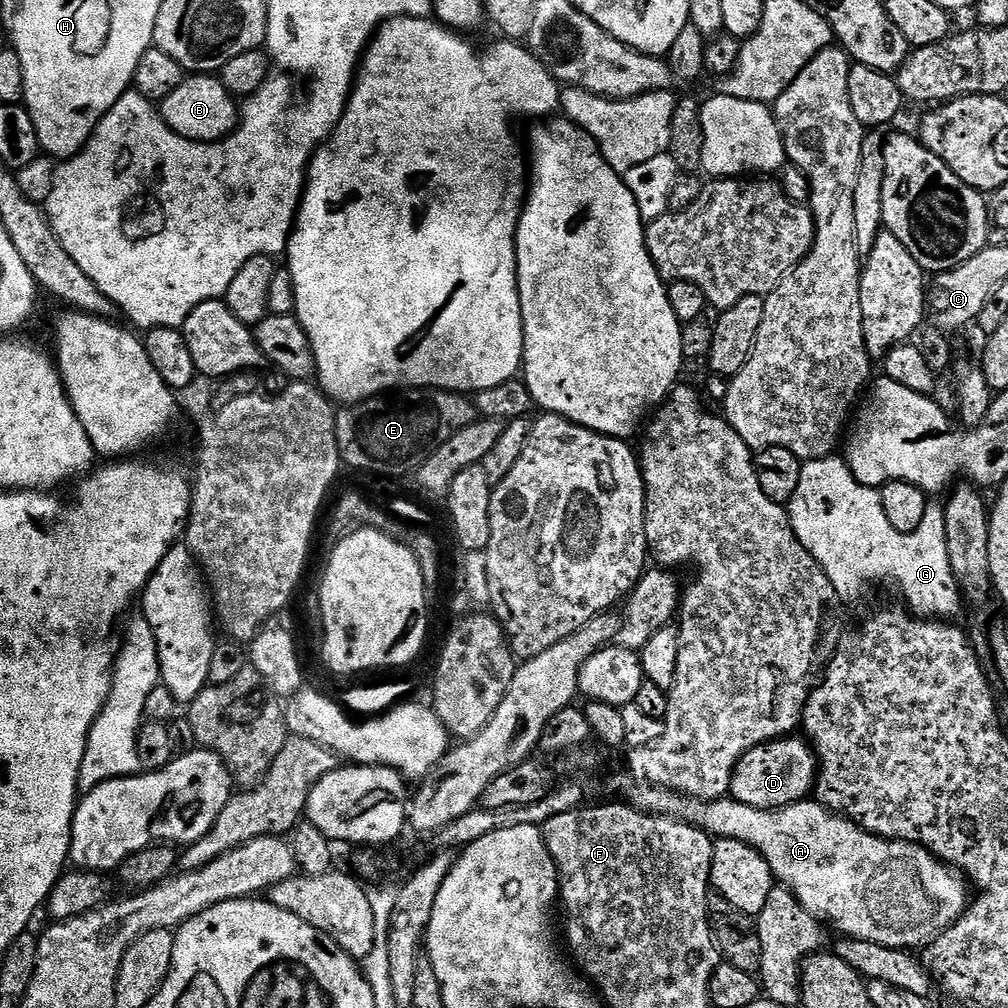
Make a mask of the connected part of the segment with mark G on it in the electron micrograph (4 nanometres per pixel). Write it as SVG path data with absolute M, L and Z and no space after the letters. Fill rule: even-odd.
M839 455L823 456L817 460L806 460L802 463L802 478L798 478L798 490L794 490L794 498L786 507L792 523L794 534L806 550L826 570L826 578L834 582L834 590L838 590L840 599L848 602L856 600L864 592L867 584L876 584L879 580L889 580L900 587L909 609L921 618L956 618L962 609L960 587L952 573L950 554L946 550L946 518L944 509L936 502L929 503L926 518L922 518L922 526L913 532L899 532L890 526L890 518L886 518L886 510L882 510L882 498L877 489L866 486L854 478L847 459Z

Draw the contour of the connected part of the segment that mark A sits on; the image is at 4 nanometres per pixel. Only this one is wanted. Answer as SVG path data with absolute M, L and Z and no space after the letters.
M655 786L643 790L645 792L638 801L641 809L662 816L675 816L701 828L713 838L746 842L758 850L758 854L766 858L773 877L796 895L801 906L815 920L832 920L840 934L853 940L878 942L878 946L891 948L920 950L938 939L959 916L963 916L970 903L969 885L965 877L956 869L949 868L929 848L905 840L884 840L881 836L870 834L848 817L831 812L815 798L799 800L785 808L758 810L731 798L709 802L688 799Z

